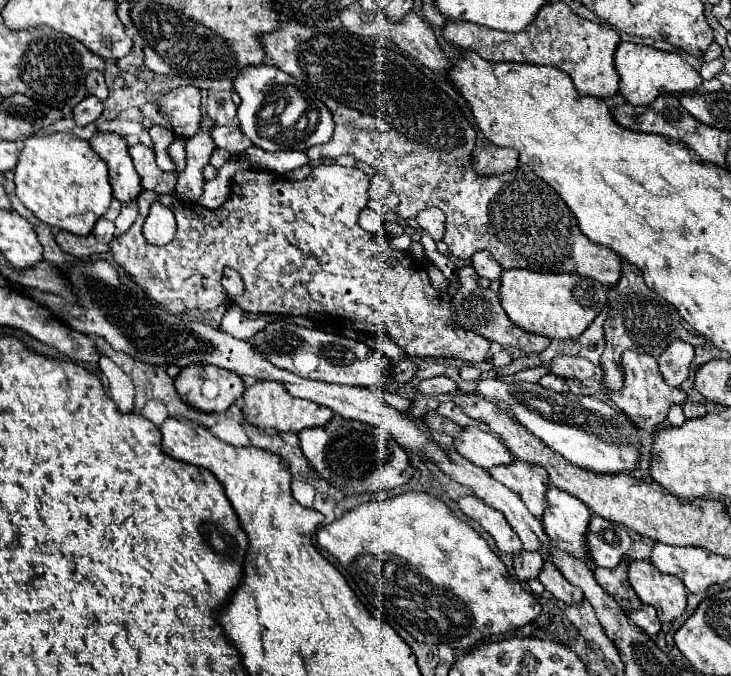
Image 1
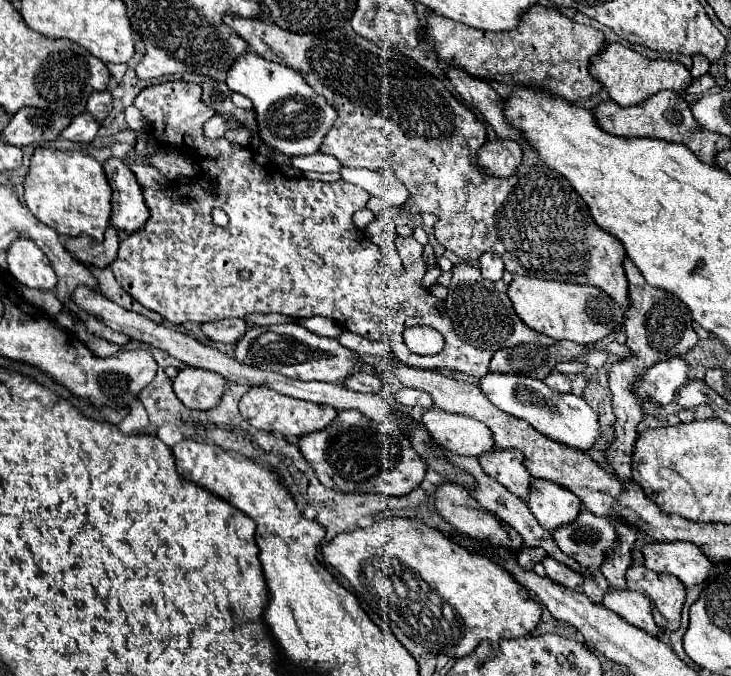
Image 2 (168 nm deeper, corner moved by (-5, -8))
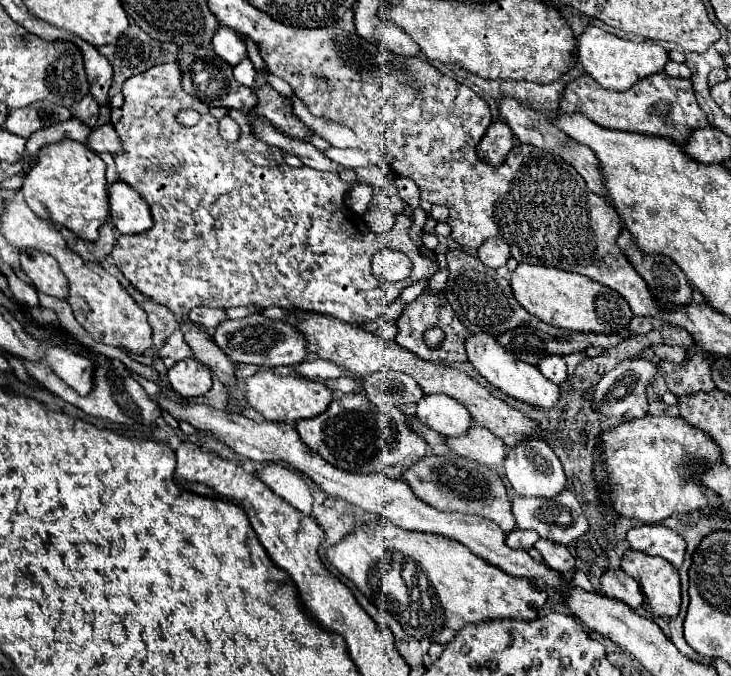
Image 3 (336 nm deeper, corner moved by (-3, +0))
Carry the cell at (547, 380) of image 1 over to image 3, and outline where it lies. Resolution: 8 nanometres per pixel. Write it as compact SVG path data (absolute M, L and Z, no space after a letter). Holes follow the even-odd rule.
M549 355L549 357L541 359L541 363L537 367L549 381L553 381L557 385L561 385L567 379L567 365L565 365L563 357L559 357L559 355Z

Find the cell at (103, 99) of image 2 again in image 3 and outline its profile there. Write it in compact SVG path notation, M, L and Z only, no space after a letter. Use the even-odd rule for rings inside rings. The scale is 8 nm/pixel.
M85 95L85 99L81 99L81 103L77 103L77 105L73 107L73 113L75 113L75 117L79 117L85 125L95 127L97 121L99 121L99 103L97 103L91 95Z

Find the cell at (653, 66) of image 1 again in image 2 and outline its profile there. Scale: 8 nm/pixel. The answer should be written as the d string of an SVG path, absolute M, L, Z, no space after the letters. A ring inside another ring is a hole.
M607 43L599 55L593 55L591 63L589 63L589 71L607 89L609 97L623 107L641 103L643 99L647 99L663 89L685 91L687 85L691 83L691 75L681 63L669 61L669 59L647 59L645 55L625 47L621 43Z

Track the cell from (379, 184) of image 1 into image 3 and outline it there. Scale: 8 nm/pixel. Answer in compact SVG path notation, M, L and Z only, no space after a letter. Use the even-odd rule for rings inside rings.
M363 183L355 185L355 187L349 191L349 195L347 195L347 203L351 205L351 209L357 211L359 215L363 215L363 213L369 209L371 191L373 191L373 189L367 187L367 185L363 185Z

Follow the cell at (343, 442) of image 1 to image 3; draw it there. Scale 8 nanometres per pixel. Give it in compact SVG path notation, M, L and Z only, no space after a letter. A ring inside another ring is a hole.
M365 395L335 397L325 413L299 421L295 431L307 447L317 451L327 463L333 463L333 467L361 471L365 475L379 471L389 475L389 479L401 479L411 463L427 455L425 439L409 431L405 415L397 407L377 407L377 403L369 403Z

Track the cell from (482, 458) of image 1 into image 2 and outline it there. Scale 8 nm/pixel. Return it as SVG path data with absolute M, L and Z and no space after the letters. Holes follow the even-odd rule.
M429 409L423 413L423 425L439 445L459 455L477 457L483 451L495 449L491 431L473 417Z

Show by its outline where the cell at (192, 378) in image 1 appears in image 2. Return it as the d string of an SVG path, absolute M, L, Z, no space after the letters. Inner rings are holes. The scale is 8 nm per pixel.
M185 367L173 379L173 389L185 407L211 409L223 397L225 379L219 373L207 369Z

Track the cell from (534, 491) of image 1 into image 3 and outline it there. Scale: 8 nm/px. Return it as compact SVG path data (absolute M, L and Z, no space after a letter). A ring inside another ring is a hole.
M471 427L465 437L459 439L447 439L449 447L457 451L463 457L469 457L477 463L483 463L487 467L503 467L505 455L507 455L507 445L503 443L501 437L493 435L485 427Z

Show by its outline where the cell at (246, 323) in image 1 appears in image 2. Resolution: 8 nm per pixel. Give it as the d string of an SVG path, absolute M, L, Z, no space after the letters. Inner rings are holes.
M223 319L223 321L213 321L213 323L201 323L201 333L211 339L219 341L225 345L233 345L243 331L247 331L249 325L243 319Z

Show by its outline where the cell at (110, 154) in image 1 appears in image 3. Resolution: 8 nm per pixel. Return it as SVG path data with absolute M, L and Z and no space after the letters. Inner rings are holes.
M115 181L109 187L109 207L119 233L143 233L153 225L145 199L123 181Z

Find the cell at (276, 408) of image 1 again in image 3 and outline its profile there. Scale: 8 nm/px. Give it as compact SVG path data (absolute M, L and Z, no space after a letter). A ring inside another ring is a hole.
M265 369L251 377L245 377L245 399L257 413L265 417L265 421L297 423L301 419L321 415L333 401L333 393L323 383L303 377L281 377L273 369Z

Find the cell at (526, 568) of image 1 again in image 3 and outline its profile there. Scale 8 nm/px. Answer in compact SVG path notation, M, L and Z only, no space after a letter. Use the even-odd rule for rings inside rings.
M515 529L511 533L507 533L507 545L511 549L531 549L537 543L539 535L537 531L523 531L523 529Z

